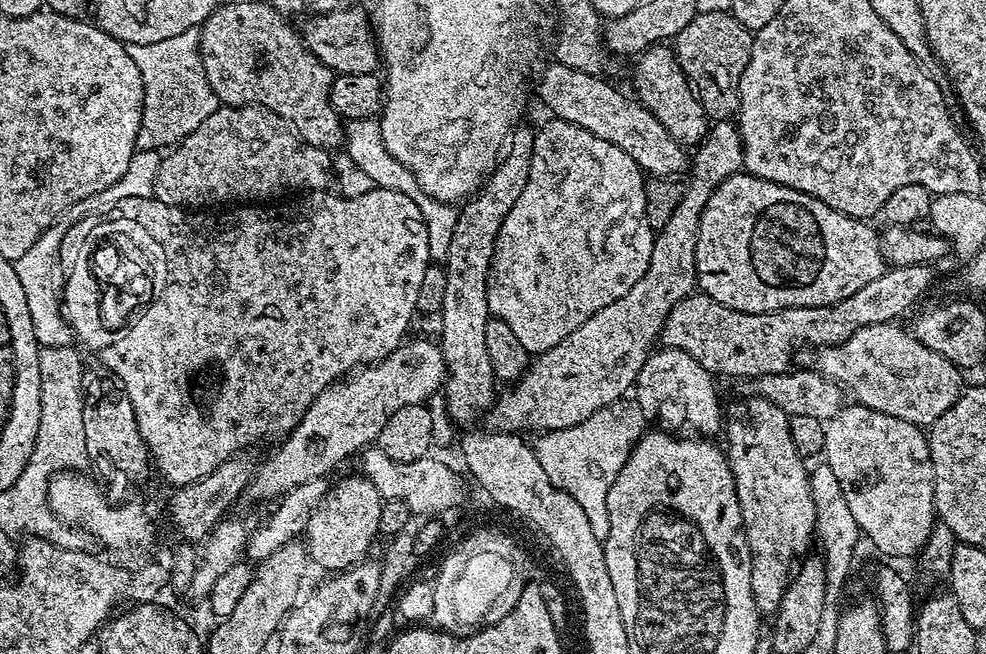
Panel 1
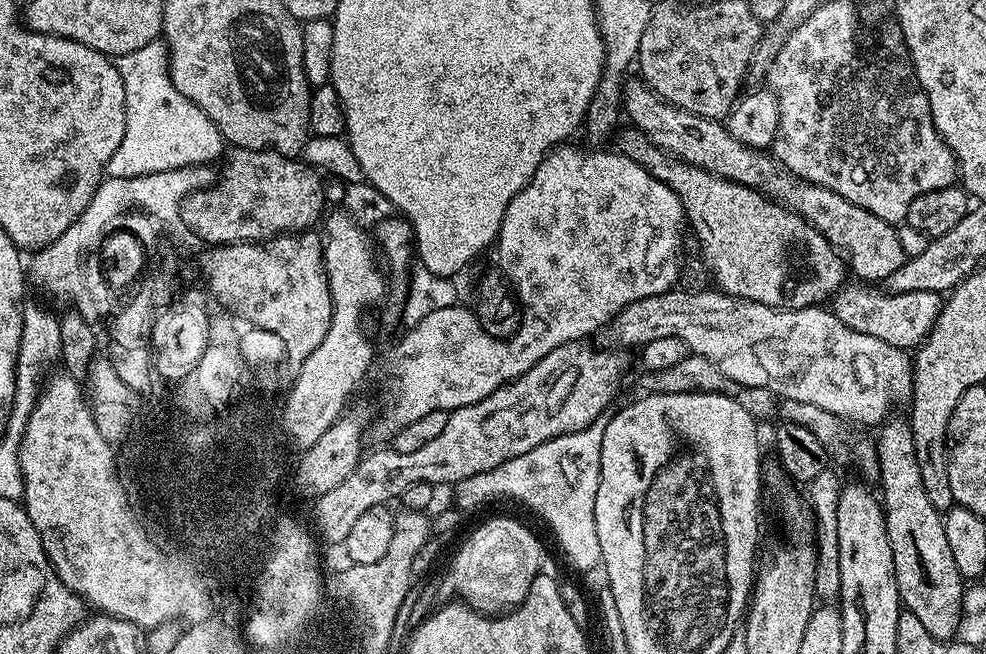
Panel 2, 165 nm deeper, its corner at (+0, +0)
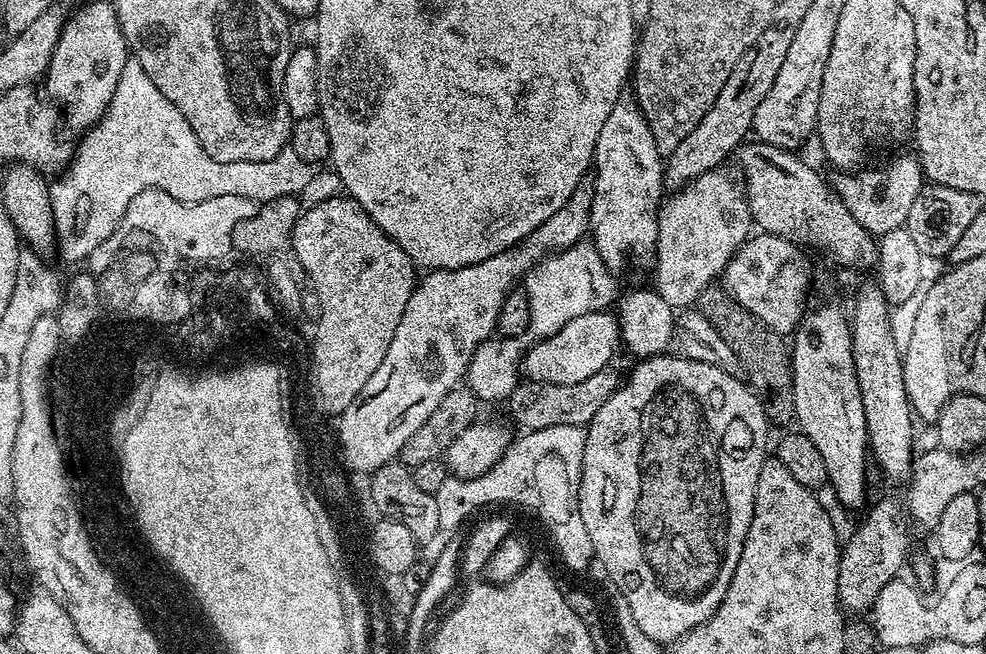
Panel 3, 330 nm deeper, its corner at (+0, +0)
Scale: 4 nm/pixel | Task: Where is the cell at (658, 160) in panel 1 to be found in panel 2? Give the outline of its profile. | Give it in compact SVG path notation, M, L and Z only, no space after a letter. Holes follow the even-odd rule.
M631 126L625 128L625 132L620 130L615 133L615 147L634 162L638 162L638 166L645 168L654 178L670 186L674 194L678 194L684 207L687 227L696 235L696 240L700 243L699 255L708 270L711 283L719 291L734 296L737 300L762 302L762 306L771 308L820 306L840 291L846 280L844 257L837 253L824 235L806 223L796 212L768 199L761 192L745 184L723 180L692 164L686 164L675 156L669 156L667 152L651 144L637 128Z

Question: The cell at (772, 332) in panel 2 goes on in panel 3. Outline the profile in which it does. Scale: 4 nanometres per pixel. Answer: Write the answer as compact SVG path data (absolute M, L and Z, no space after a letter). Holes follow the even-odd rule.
M611 311L582 314L574 322L566 322L556 334L550 334L544 340L538 340L524 354L522 372L529 381L541 384L554 382L558 386L570 386L574 382L583 382L590 374L598 374L609 367L612 355L621 351L622 335L620 320Z

